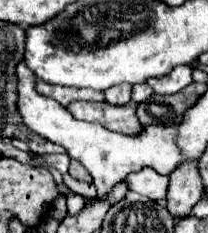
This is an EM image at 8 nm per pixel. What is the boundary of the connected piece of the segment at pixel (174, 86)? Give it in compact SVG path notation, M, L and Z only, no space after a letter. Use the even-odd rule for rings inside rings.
M178 65L168 75L148 79L146 83L154 89L156 95L174 95L182 91L188 83L192 83L192 69L188 65Z

